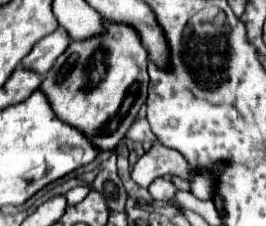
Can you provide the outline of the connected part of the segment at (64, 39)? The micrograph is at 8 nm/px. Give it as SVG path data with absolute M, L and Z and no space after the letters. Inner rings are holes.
M58 27L58 31L54 31L54 35L42 39L42 43L34 45L34 51L30 51L30 55L26 55L26 59L22 59L22 65L26 69L36 69L38 73L46 75L48 69L54 65L54 61L66 51L66 47L70 45L70 35L64 31L64 27Z

